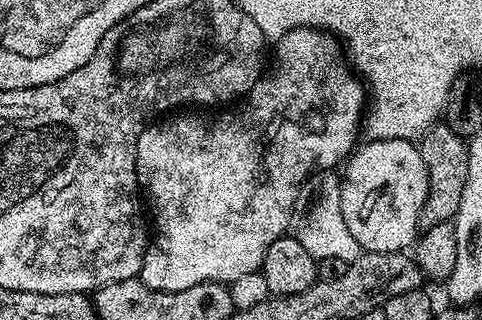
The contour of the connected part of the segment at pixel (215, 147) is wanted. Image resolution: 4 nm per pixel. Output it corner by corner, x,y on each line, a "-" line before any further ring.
299,27
290,33
286,33
281,39
275,40
274,47
276,47
276,52
273,55
271,52
270,66
261,74
260,80
250,88
247,95
235,105
228,105
217,110
215,112
217,115
213,119
195,119
192,115
172,113
159,121
149,123
138,137
136,177
143,198
147,202
149,199
153,203
150,219
154,224
154,234
151,236
147,251
144,252
144,264
138,278
150,289
155,291
181,291
182,289
190,289
190,285
198,285
199,283
229,285
236,278
245,276
246,273
259,272
264,266
268,246
274,241
278,241
280,236
289,230
288,222
292,219
292,206
295,205
296,198
300,195
300,186
315,171
324,173
329,169
339,168
357,146
358,138
356,139
356,134
359,131
361,134
362,120
366,115
366,87
354,74
353,68
342,58
342,51
337,40
327,31
317,31
314,27

